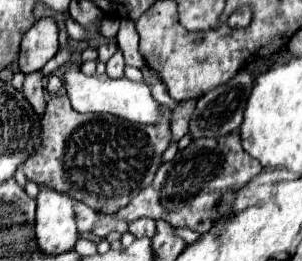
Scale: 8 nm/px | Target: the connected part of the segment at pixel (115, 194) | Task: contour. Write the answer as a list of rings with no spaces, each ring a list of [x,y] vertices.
[[[53,95],[47,101],[47,111],[41,119],[41,147],[33,153],[33,157],[29,157],[29,161],[23,163],[23,173],[39,187],[53,185],[53,189],[69,193],[69,197],[83,201],[99,213],[115,213],[117,209],[123,209],[133,197],[137,197],[137,193],[141,193],[147,185],[151,185],[169,141],[171,131],[169,123],[165,121],[161,121],[161,125],[137,125],[113,115],[81,115],[71,109],[67,95]]]

